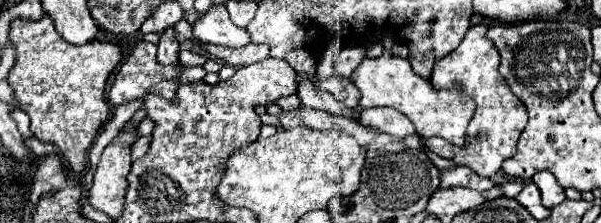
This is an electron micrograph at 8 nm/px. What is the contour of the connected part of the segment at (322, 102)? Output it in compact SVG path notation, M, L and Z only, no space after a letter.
M305 77L299 79L299 99L305 107L313 107L313 109L323 109L323 111L329 111L329 113L335 113L337 115L337 109L341 107L333 95L325 93L325 91L319 91L313 87L313 83Z

